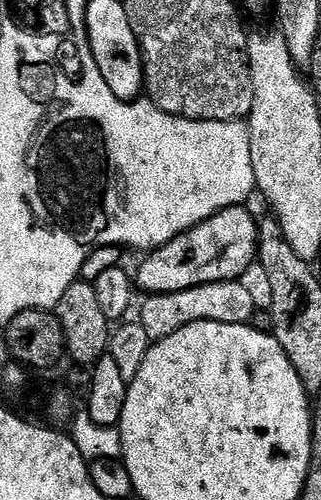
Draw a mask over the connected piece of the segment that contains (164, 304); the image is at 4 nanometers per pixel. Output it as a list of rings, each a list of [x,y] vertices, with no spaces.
[[[238,279],[234,281],[214,281],[208,285],[189,287],[185,291],[172,293],[153,293],[146,298],[147,302],[139,309],[138,324],[145,327],[145,335],[151,342],[160,341],[173,331],[181,331],[189,323],[212,321],[213,323],[229,323],[245,325],[254,318],[257,310],[253,298],[241,287]]]

